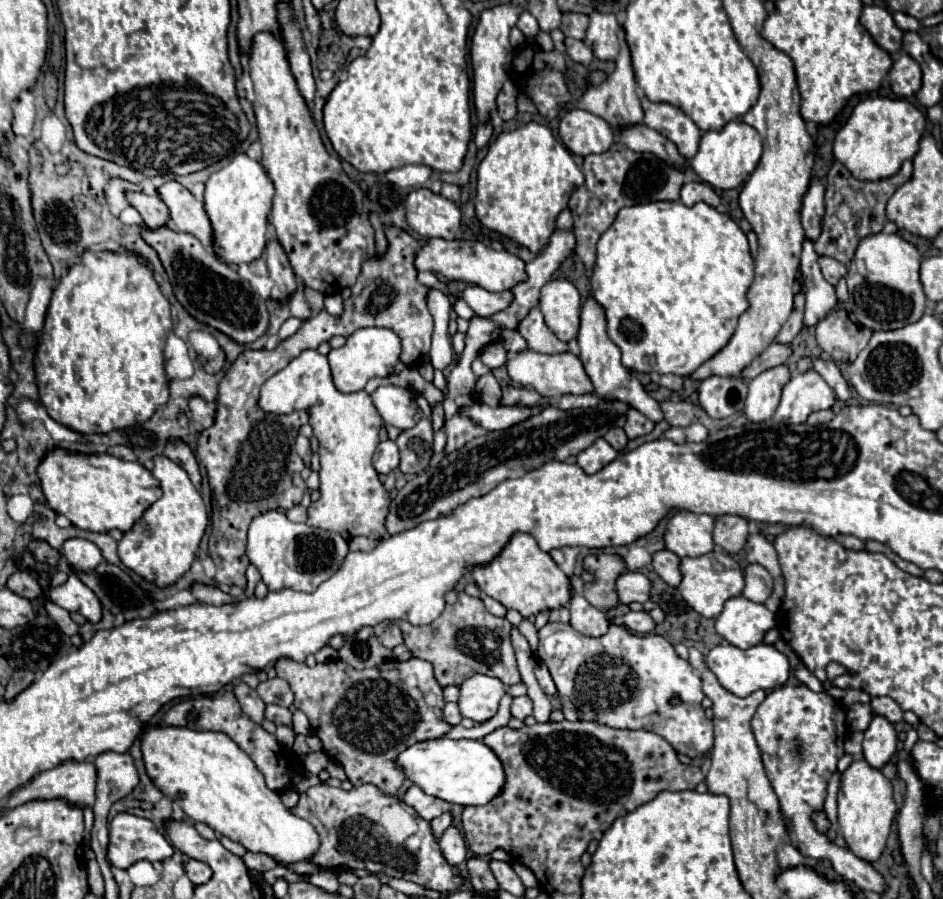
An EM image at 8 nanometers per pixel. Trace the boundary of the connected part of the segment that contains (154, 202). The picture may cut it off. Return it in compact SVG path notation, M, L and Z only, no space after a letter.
M127 192L127 202L143 216L149 228L165 226L169 220L169 210L159 196L145 196L143 192Z

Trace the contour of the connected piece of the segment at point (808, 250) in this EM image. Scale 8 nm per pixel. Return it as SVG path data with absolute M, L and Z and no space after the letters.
M803 240L801 250L801 278L807 296L805 302L805 324L813 326L827 316L837 306L835 288L821 276L817 264L817 252L813 250L813 240Z

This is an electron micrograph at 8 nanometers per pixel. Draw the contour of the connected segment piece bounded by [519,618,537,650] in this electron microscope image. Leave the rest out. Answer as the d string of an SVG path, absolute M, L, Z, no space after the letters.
M525 618L525 620L519 624L519 632L521 632L523 636L527 636L531 648L535 650L535 648L537 648L537 628L533 626L533 622L529 622L529 620Z

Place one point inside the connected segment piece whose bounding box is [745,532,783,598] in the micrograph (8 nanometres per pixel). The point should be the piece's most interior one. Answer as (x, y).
(759, 549)

